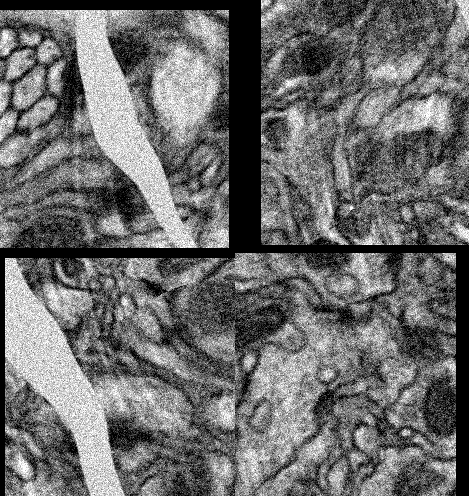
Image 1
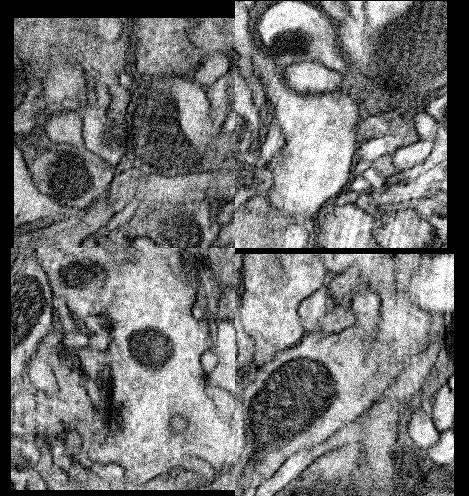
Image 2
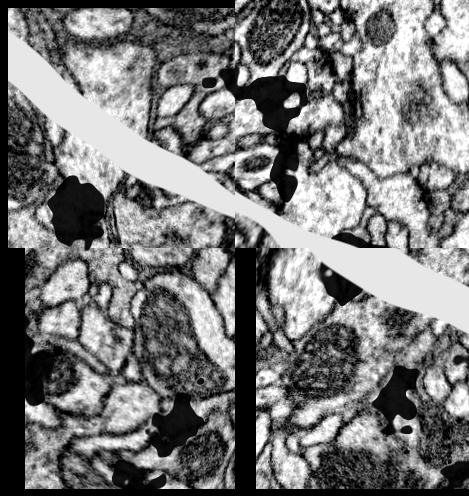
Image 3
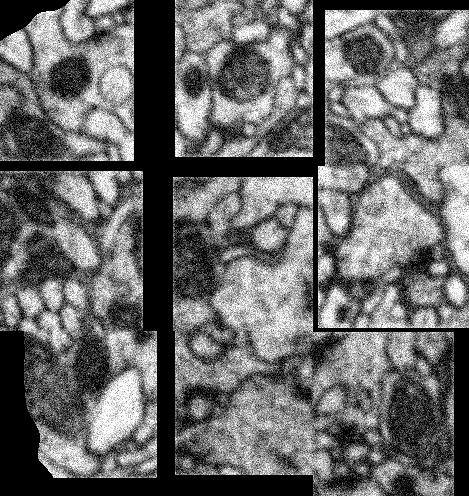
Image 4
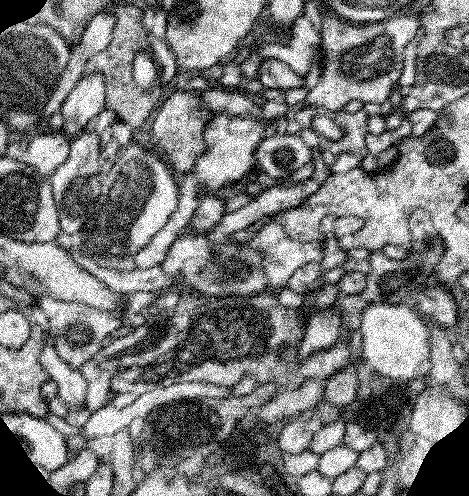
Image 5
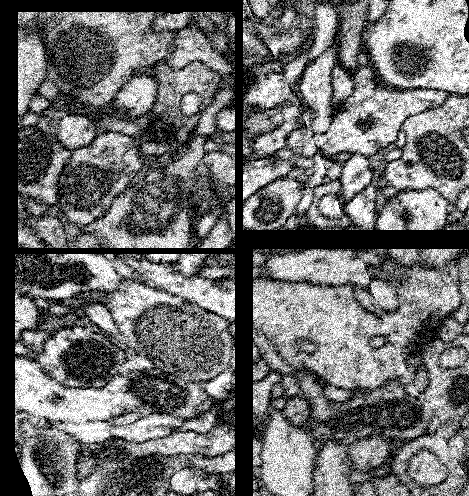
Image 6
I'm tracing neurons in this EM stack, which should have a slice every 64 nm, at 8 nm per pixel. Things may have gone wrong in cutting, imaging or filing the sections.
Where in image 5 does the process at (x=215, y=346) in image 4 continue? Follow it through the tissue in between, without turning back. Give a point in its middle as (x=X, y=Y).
(x=321, y=329)

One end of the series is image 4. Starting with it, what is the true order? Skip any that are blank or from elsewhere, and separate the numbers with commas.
4, 3, 2, 5, 1, 6

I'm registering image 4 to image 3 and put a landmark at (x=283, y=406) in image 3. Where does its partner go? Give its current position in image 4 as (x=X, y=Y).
(x=187, y=195)

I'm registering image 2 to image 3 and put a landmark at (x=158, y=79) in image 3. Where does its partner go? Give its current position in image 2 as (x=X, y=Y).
(x=356, y=132)

